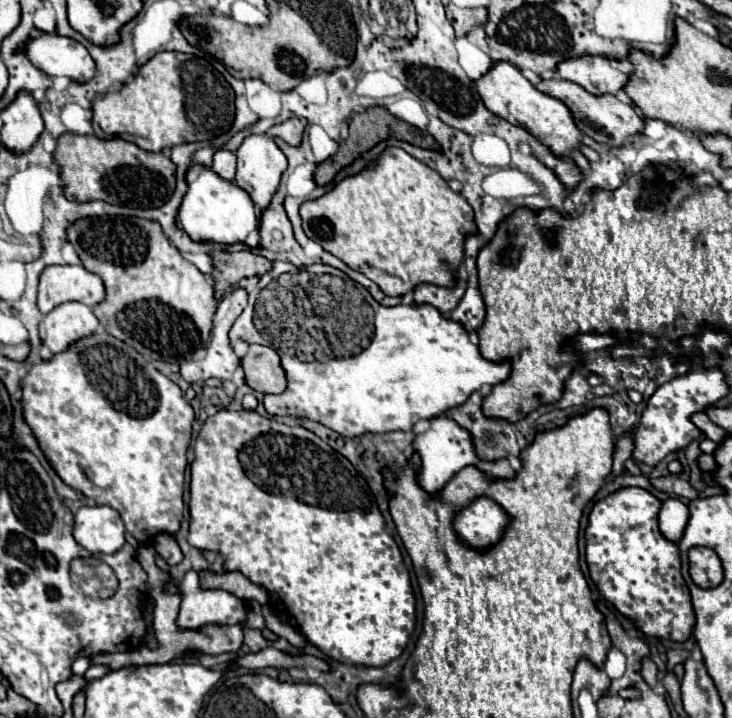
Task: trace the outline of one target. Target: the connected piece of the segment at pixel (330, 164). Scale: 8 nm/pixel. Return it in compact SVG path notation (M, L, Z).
M372 107L372 109L366 109L364 113L356 113L356 115L350 119L348 139L340 141L336 155L332 155L328 161L324 161L324 163L320 163L320 165L316 167L316 171L314 171L314 181L316 181L316 185L328 185L328 183L334 179L334 175L336 175L342 167L350 165L350 163L352 163L354 159L358 159L364 151L368 151L368 149L374 147L378 141L388 139L388 137L396 137L396 139L408 141L408 143L418 145L418 147L436 149L436 141L434 141L434 137L432 137L428 131L416 129L416 127L412 127L412 125L400 121L398 117L394 117L394 115L392 115L388 109L384 109L384 107Z

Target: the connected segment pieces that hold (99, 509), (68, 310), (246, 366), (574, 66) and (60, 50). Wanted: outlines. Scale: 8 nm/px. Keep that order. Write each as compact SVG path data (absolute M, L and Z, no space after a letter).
M84 505L74 521L74 539L90 553L116 553L126 541L124 523L112 507Z
M62 303L44 315L44 345L52 353L62 353L72 341L94 333L98 319L84 303Z
M250 345L242 357L244 381L258 393L282 393L286 389L280 357L272 347Z
M580 55L564 59L556 65L556 73L566 81L582 85L594 95L616 93L628 79L624 73L610 67L608 59L600 55Z
M38 33L22 45L32 65L56 77L64 75L74 81L90 81L94 77L94 61L84 45L72 37L58 33Z

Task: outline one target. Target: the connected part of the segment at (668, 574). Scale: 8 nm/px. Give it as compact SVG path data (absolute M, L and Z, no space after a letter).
M624 487L620 491L610 493L600 499L592 511L586 527L586 561L590 567L590 577L598 585L600 593L626 617L634 619L636 625L648 637L670 639L670 641L686 641L694 629L696 617L692 609L690 591L680 573L680 551L678 545L668 541L658 529L658 511L660 501L638 487Z

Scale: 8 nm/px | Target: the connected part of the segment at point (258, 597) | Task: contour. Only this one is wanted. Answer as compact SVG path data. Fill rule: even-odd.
M200 571L199 578L206 589L224 589L224 591L234 593L240 599L246 599L246 601L258 601L260 605L264 605L270 599L268 591L262 585L252 583L240 571L228 571L228 573Z

